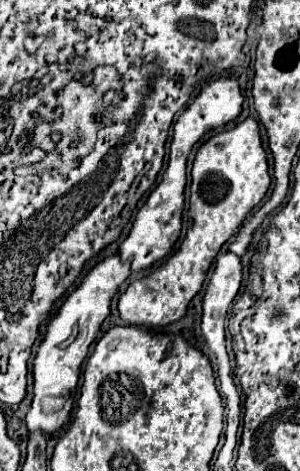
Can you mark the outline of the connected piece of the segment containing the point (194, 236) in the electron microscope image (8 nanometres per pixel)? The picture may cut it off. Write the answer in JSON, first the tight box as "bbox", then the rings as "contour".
{"bbox":[118,117,270,327],"contour":[[[252,117],[238,123],[230,131],[212,135],[206,143],[202,143],[196,153],[194,167],[192,167],[192,185],[190,185],[192,225],[186,231],[186,239],[182,241],[178,253],[168,257],[164,265],[160,265],[148,277],[130,283],[128,289],[124,291],[124,295],[120,295],[118,311],[120,311],[122,321],[128,325],[138,325],[138,327],[166,327],[174,321],[180,321],[186,315],[188,305],[192,303],[194,295],[202,289],[202,283],[208,275],[208,267],[218,257],[222,245],[242,227],[242,221],[246,219],[246,215],[266,197],[268,189],[270,189],[270,173],[268,173],[266,153],[262,149],[258,123]]]}

